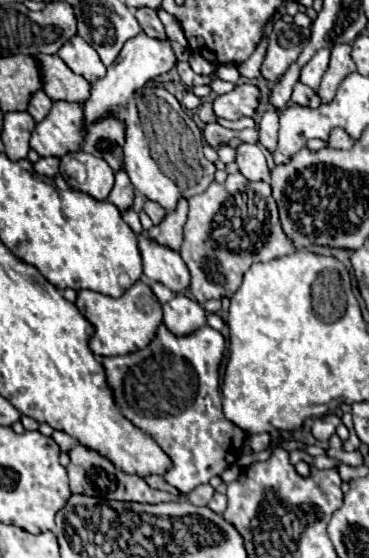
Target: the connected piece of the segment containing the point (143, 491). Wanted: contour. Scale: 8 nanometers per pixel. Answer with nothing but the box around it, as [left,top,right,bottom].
[68,444,188,504]

